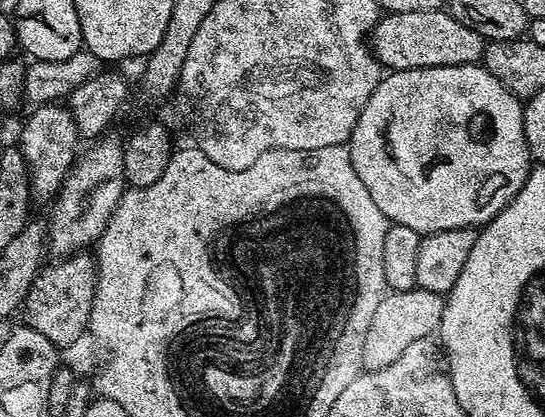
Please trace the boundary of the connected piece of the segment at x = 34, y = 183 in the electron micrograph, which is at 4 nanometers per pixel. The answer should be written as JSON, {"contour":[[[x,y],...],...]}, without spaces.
{"contour":[[[41,103],[33,106],[31,110],[32,116],[25,121],[24,128],[20,131],[18,146],[28,166],[31,202],[48,205],[59,193],[64,178],[68,176],[68,171],[78,158],[78,150],[76,151],[78,132],[67,106],[60,103]]]}

